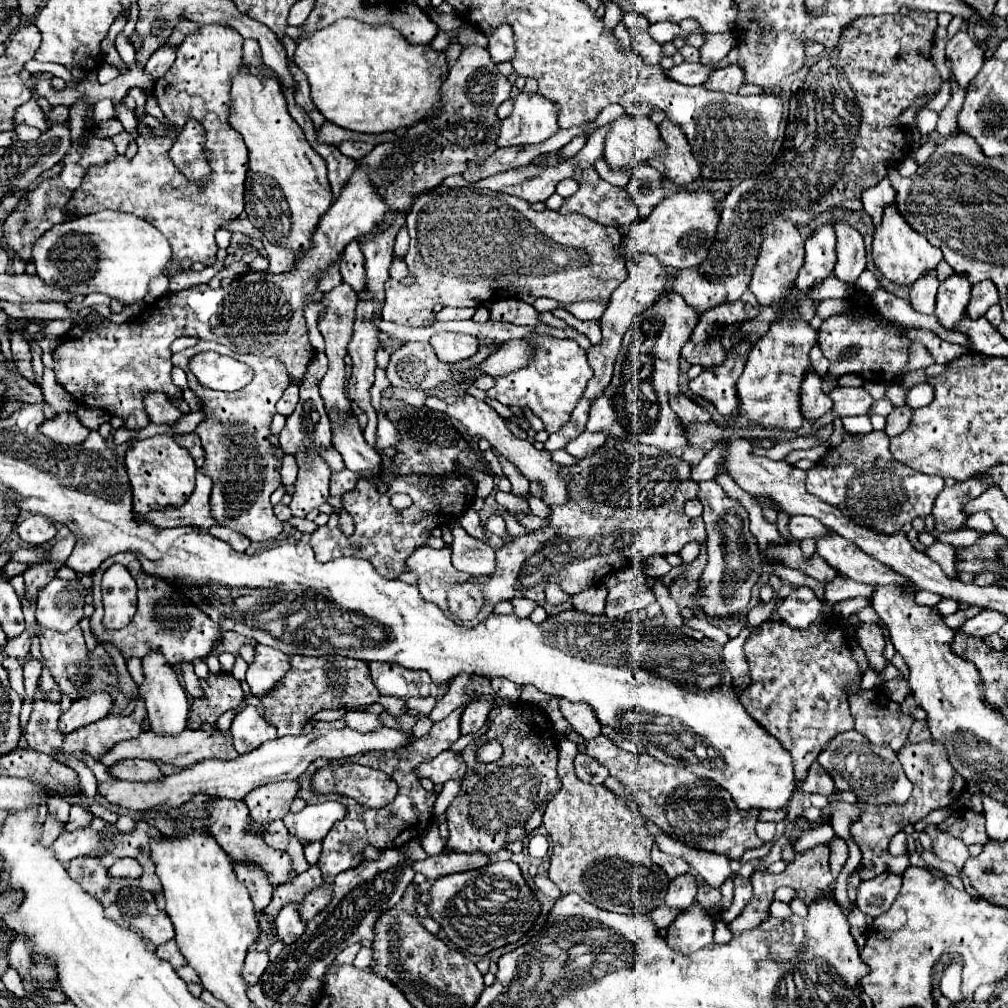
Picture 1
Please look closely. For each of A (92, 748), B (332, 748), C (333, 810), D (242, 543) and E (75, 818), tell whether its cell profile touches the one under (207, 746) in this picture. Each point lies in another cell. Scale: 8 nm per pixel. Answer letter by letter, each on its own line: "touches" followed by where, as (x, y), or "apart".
A: touches (117, 742)
B: touches (211, 758)
C: apart
D: apart
E: apart

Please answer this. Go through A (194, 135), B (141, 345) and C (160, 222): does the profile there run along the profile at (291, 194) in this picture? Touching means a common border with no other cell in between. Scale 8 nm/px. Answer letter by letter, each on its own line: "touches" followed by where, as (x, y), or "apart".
A: apart
B: touches (316, 225)
C: touches (241, 139)

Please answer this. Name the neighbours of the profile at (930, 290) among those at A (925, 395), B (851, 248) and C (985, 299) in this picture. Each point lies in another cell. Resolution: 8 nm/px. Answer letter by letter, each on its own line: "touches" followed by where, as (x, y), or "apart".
A: apart
B: apart
C: apart

